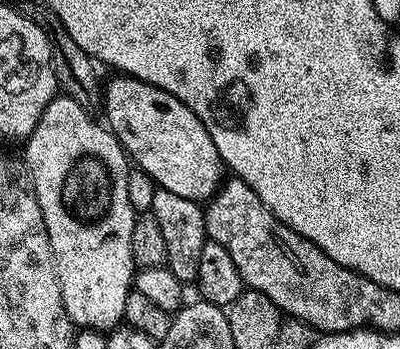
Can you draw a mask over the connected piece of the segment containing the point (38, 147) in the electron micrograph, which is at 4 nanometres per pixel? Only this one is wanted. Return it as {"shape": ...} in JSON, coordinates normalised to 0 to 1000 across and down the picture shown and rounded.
{"shape":[[[135,278],[120,309],[110,309],[110,332],[100,332],[80,390],[60,410],[60,464],[80,490],[85,547],[110,619],[165,903],[188,937],[275,951],[310,914],[313,862],[330,834],[340,782],[330,734],[330,653],[340,607],[330,596],[330,573],[320,573],[320,504],[330,467],[295,393],[253,347],[233,350],[225,327],[218,307],[180,278]]]}

